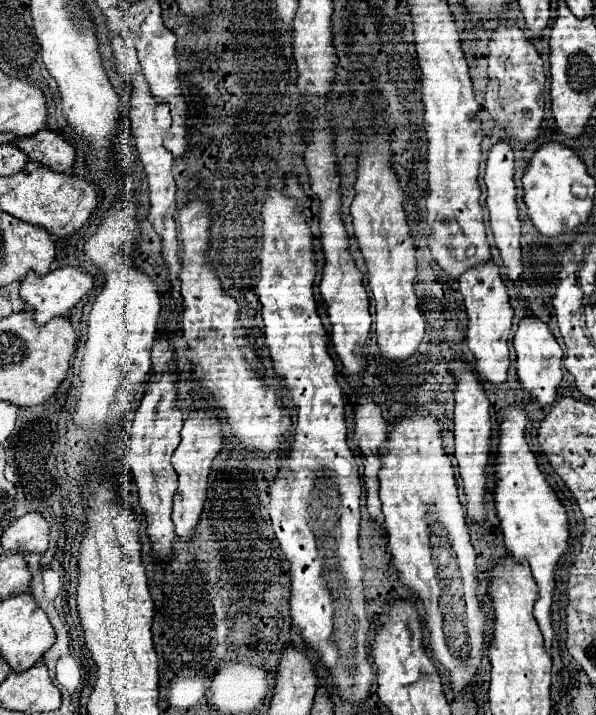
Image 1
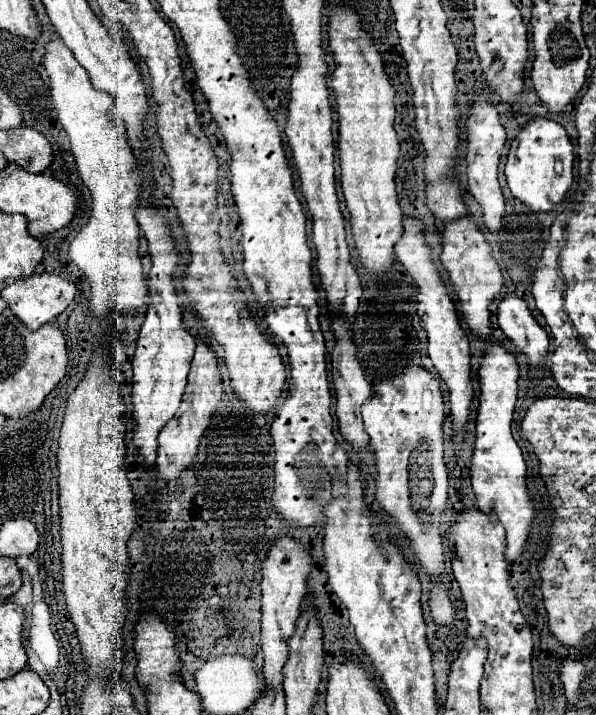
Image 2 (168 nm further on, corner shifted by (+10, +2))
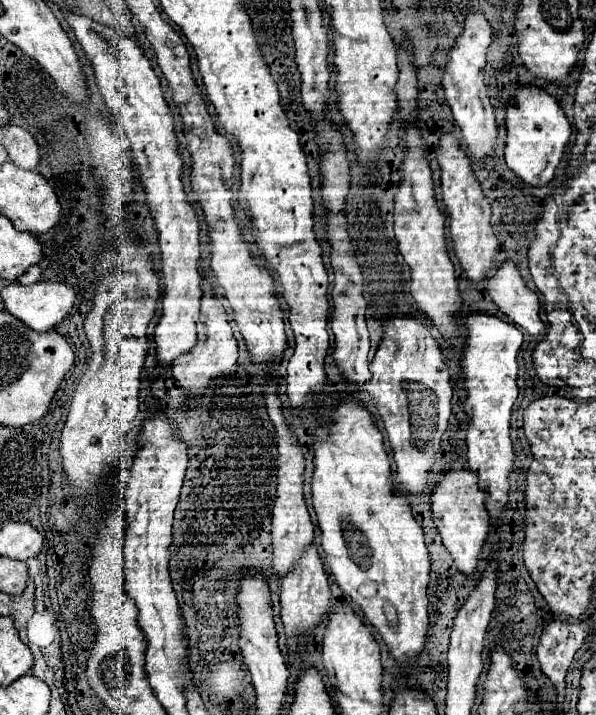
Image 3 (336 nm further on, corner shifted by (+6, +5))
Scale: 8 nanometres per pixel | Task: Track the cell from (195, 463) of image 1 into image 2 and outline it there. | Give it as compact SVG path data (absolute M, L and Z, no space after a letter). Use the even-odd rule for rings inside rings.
M199 341L197 349L195 349L193 363L191 363L191 371L187 377L187 387L183 393L181 407L175 413L175 417L169 421L169 425L165 425L159 433L157 473L165 483L179 479L187 471L187 467L193 463L193 457L197 455L197 449L201 443L201 437L215 415L215 409L221 401L221 395L223 395L223 389L221 389L221 375L217 369L217 357L211 349L205 347L203 341Z

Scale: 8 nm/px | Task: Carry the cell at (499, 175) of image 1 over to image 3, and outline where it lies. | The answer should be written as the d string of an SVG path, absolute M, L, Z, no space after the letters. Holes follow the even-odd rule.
M473 12L465 18L465 26L461 36L455 40L455 46L451 46L447 56L447 66L441 76L441 84L445 90L445 98L453 110L455 122L459 124L463 138L473 154L473 158L483 164L485 158L495 150L497 140L497 124L495 124L495 110L489 102L487 88L483 84L483 68L485 68L485 54L493 40L491 26L483 12Z

